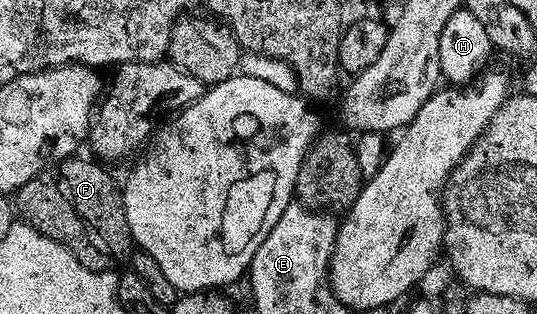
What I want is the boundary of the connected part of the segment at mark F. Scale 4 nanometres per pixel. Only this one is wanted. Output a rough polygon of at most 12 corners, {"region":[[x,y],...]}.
{"region":[[72,155],[19,188],[22,220],[87,270],[134,241],[120,186]]}

